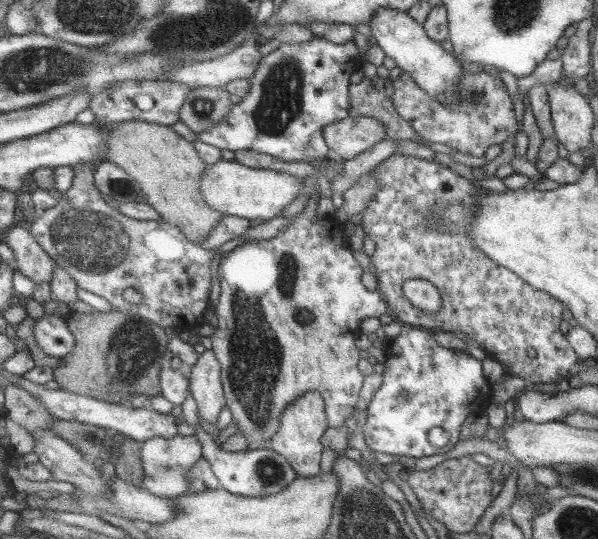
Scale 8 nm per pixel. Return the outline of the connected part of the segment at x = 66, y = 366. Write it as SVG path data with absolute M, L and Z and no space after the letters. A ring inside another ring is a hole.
M113 308L104 312L93 313L71 312L67 318L69 328L77 338L76 351L63 358L57 358L58 366L53 368L53 379L63 390L80 395L94 396L104 401L119 401L127 404L136 395L143 393L148 399L162 395L161 370L164 353L169 351L169 336L165 327L136 315L129 311Z

